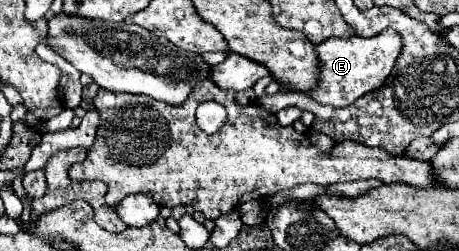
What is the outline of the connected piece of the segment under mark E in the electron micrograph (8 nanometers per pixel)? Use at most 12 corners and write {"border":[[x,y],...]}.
{"border":[[402,36],[328,38],[316,46],[320,84],[334,108],[378,90]]}

